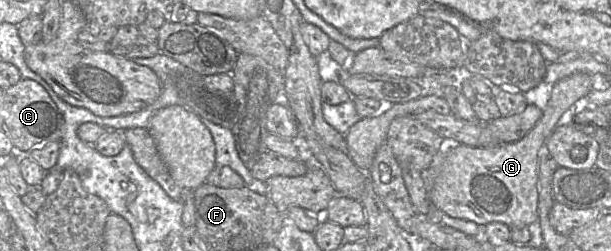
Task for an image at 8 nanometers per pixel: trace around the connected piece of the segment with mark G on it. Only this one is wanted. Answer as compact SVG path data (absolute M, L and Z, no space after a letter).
M576 73L570 76L564 77L557 81L553 85L552 94L550 100L543 110L542 116L536 125L520 140L512 142L512 143L503 143L497 146L491 147L474 147L461 143L449 144L445 148L443 148L440 152L438 152L433 158L430 166L425 169L430 169L430 174L433 174L433 187L429 193L429 201L434 210L441 211L451 217L464 219L468 221L475 222L481 228L486 226L491 222L501 222L509 226L510 228L514 228L517 226L528 226L531 223L538 220L538 177L537 177L537 168L538 168L538 155L541 147L545 144L546 139L552 133L554 128L558 125L560 119L564 115L564 113L579 99L584 98L588 95L588 93L593 89L593 77L586 73Z

